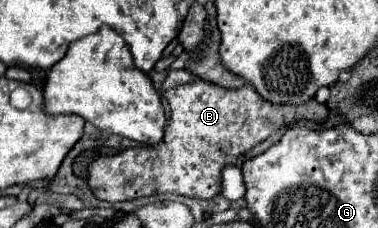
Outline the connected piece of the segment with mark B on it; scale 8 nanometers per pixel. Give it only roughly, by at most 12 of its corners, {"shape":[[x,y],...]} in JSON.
{"shape":[[170,71],[162,143],[94,161],[114,203],[154,193],[212,199],[222,169],[326,105],[262,101]]}

